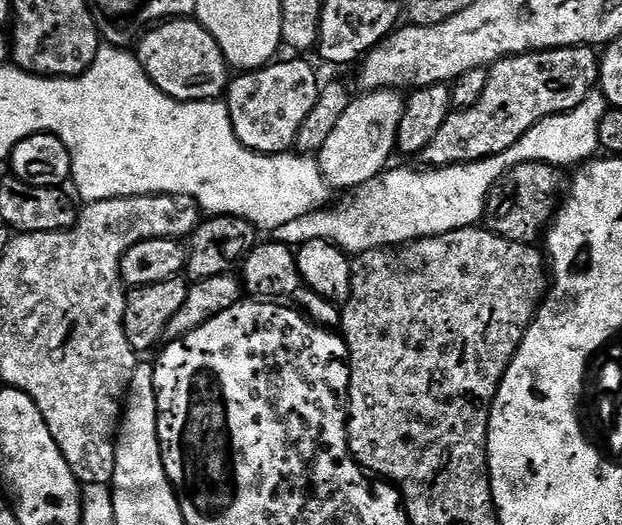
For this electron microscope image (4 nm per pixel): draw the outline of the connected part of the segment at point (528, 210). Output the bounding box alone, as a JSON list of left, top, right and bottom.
[486,163,559,244]

